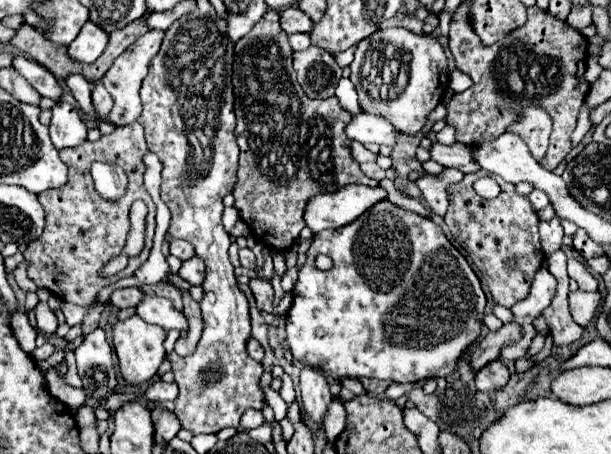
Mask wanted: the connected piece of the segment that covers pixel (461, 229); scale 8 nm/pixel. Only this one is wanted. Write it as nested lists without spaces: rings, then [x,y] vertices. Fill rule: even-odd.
[[[487,172],[465,174],[461,182],[451,184],[447,188],[449,208],[445,214],[445,224],[449,226],[449,232],[465,246],[465,252],[471,256],[473,264],[487,280],[487,288],[493,300],[499,306],[511,308],[519,300],[527,298],[533,276],[545,262],[537,234],[539,218],[529,198],[519,196],[515,192],[515,186],[507,184],[505,180],[499,180],[499,176],[493,178],[501,186],[501,194],[495,200],[485,200],[477,196],[473,190],[473,182],[483,176],[489,174]],[[507,262],[515,262],[515,266],[509,268]]]

